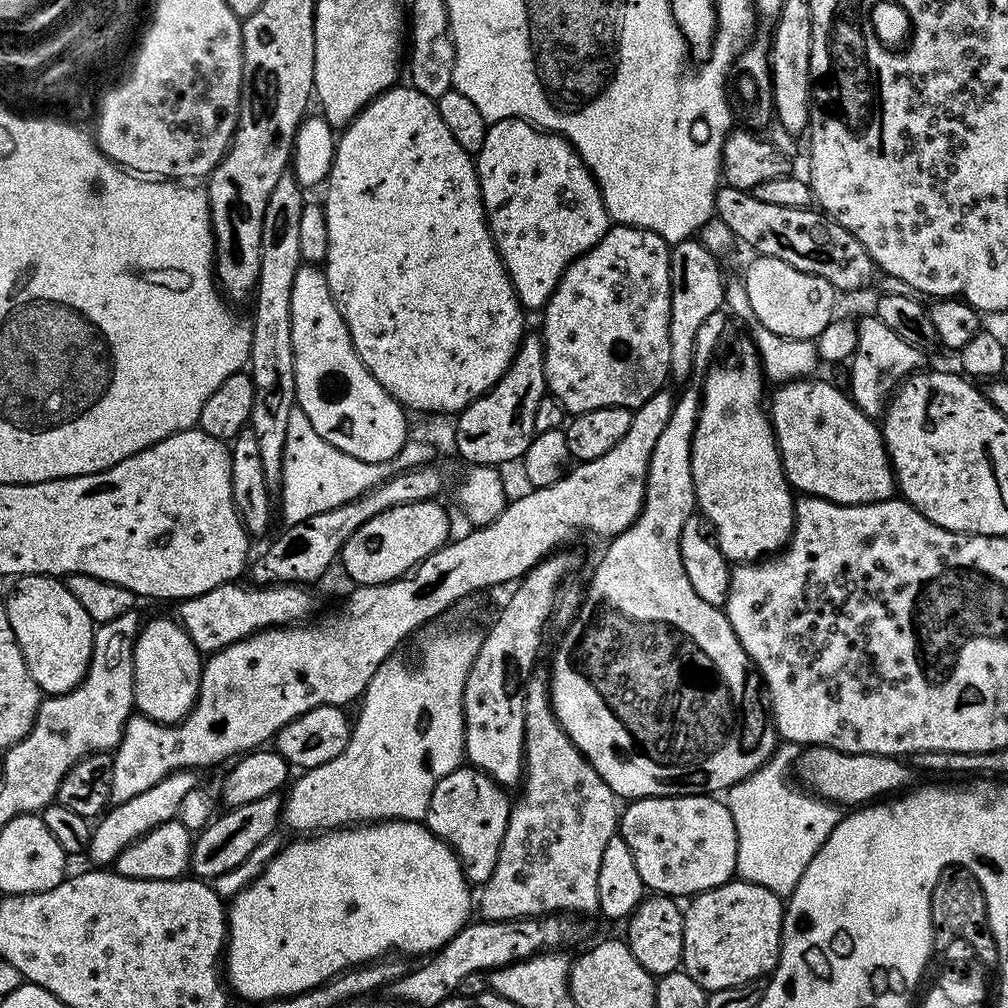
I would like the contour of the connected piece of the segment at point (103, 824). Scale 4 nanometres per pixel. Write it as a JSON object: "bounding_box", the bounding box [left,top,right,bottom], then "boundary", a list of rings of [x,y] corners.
{"bounding_box":[86,770,198,866],"boundary":[[[192,770],[172,772],[162,782],[154,782],[150,790],[142,790],[135,798],[126,798],[126,802],[112,804],[104,815],[95,821],[91,836],[86,847],[86,856],[93,860],[96,866],[115,865],[118,854],[126,850],[138,838],[142,838],[150,830],[176,819],[178,805],[190,790],[198,787],[197,773]]]}

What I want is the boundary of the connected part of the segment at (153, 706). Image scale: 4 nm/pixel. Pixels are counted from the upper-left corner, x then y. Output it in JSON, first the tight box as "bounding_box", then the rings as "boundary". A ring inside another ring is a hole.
{"bounding_box":[132,616,202,724],"boundary":[[[156,616],[149,624],[147,621],[136,633],[136,642],[132,645],[132,698],[135,711],[141,716],[149,716],[159,724],[179,724],[196,704],[201,667],[202,653],[194,646],[190,634],[186,634],[179,619]]]}

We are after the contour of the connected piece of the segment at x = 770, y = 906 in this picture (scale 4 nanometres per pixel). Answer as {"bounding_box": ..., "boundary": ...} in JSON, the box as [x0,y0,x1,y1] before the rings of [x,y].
{"bounding_box":[682,878,785,993],"boundary":[[[739,878],[696,893],[684,908],[682,971],[709,993],[767,977],[780,960],[785,907],[785,901],[766,886]]]}

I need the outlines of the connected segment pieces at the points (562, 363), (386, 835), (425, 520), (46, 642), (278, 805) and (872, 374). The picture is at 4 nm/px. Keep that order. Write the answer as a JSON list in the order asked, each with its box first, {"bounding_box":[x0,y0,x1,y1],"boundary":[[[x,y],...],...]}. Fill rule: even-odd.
[{"bounding_box":[544,224,671,415],"boundary":[[[625,224],[609,227],[608,233],[586,254],[582,254],[562,274],[554,294],[545,302],[544,315],[544,366],[547,391],[563,406],[565,413],[576,415],[586,410],[601,409],[604,406],[622,406],[633,410],[640,408],[654,393],[661,391],[669,379],[670,368],[670,314],[671,314],[671,272],[670,245],[649,228],[635,228]]]},{"bounding_box":[226,820,474,1000],"boundary":[[[381,820],[368,822],[363,826],[349,826],[325,830],[319,834],[308,834],[303,838],[296,838],[293,844],[288,844],[268,865],[264,873],[253,884],[248,884],[236,897],[232,904],[227,905],[228,939],[226,941],[226,984],[233,993],[237,992],[244,1000],[281,1000],[284,996],[297,996],[311,988],[317,988],[327,980],[333,980],[341,972],[350,968],[359,968],[362,964],[370,964],[389,954],[400,952],[405,957],[427,957],[437,952],[443,944],[448,944],[469,923],[468,916],[474,912],[474,892],[470,887],[464,871],[460,869],[460,859],[452,851],[445,840],[437,838],[427,826],[419,820]]]},{"bounding_box":[338,500,449,585],"boundary":[[[423,500],[422,502],[410,502],[402,506],[394,506],[390,510],[382,510],[374,518],[370,518],[345,542],[344,549],[338,557],[339,567],[344,567],[344,572],[353,581],[353,585],[385,584],[391,580],[399,580],[401,576],[408,575],[430,554],[434,554],[439,548],[449,543],[448,536],[448,512],[436,500]]]},{"bounding_box":[4,575,96,696],"boundary":[[[26,575],[19,577],[13,584],[15,586],[8,600],[4,602],[4,607],[31,677],[34,678],[41,693],[45,695],[60,696],[63,693],[68,693],[84,680],[88,670],[96,629],[92,619],[79,605],[78,598],[57,577]]]},{"bounding_box":[190,795,282,882],"boundary":[[[279,795],[258,798],[258,802],[246,802],[246,806],[221,811],[195,837],[192,845],[190,872],[193,877],[205,882],[215,881],[215,876],[224,876],[244,864],[272,836],[272,831],[282,824],[282,800]]]},{"bounding_box":[846,314,925,418],"boundary":[[[869,314],[864,321],[861,319],[856,329],[858,330],[858,346],[850,361],[852,373],[848,376],[846,388],[853,402],[865,414],[880,418],[883,417],[896,389],[904,383],[909,373],[925,367],[925,353],[896,334],[875,314]]]}]

